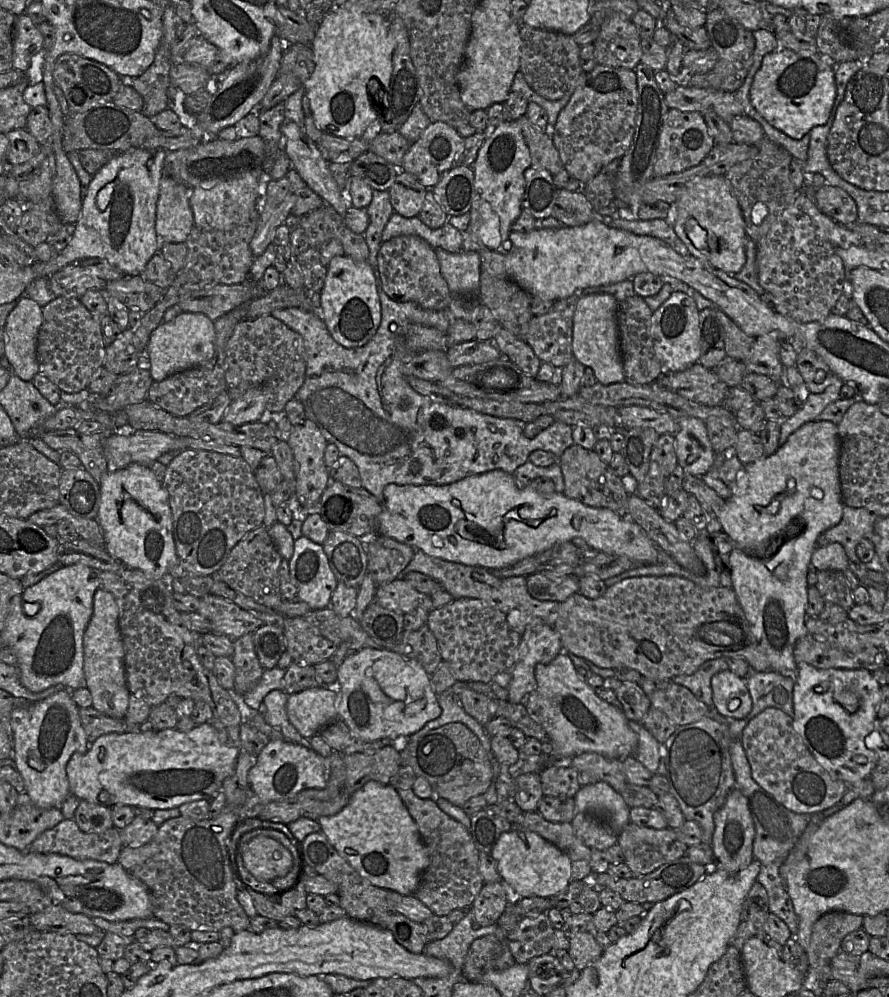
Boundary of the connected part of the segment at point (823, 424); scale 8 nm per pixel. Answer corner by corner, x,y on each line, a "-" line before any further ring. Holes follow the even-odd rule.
826,420
804,424
774,454
765,455
744,466
733,483
731,496
725,499
717,514
721,529
730,538
733,546
728,557
732,589
753,634
768,657
769,670
794,680
798,666
794,659
794,647
806,634
807,572
811,555
818,537
836,526
843,516
839,452
837,424
-
755,548
766,548
766,553
763,556
754,556

